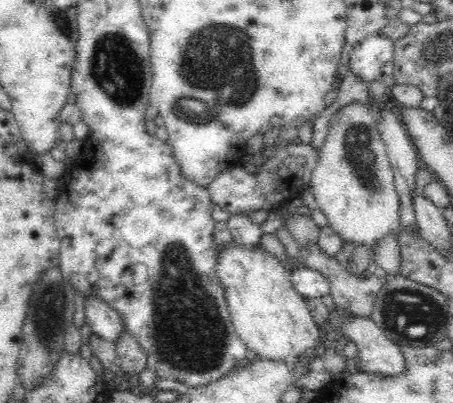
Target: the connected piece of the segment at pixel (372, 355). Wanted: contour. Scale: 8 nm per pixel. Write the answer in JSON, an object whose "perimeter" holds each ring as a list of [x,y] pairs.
{"perimeter":[[[349,318],[343,324],[343,335],[359,349],[349,365],[355,365],[366,373],[383,376],[402,375],[406,371],[406,360],[402,346],[397,346],[383,333],[371,318]]]}

